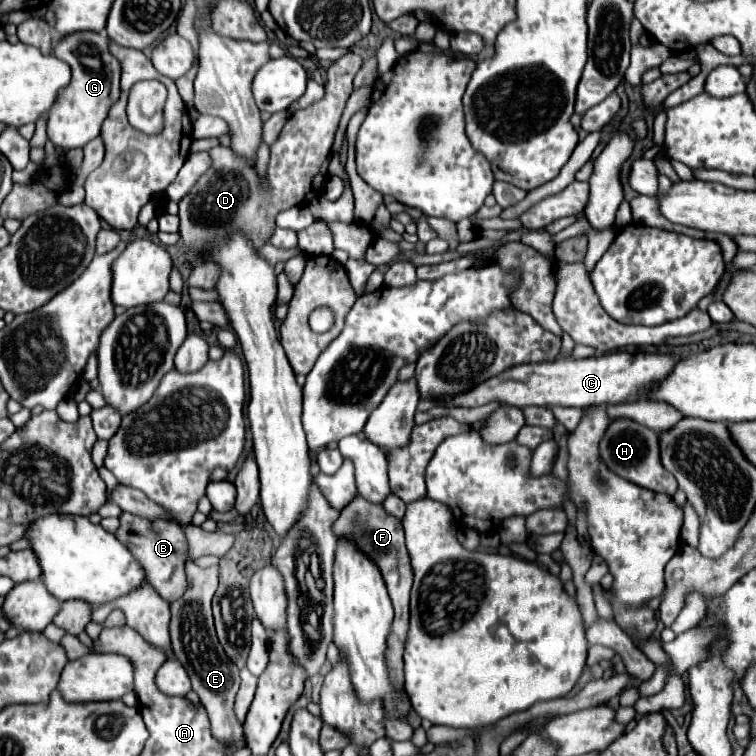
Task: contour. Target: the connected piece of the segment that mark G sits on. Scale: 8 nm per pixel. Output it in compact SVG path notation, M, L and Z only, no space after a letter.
M71 34L71 38L63 38L53 48L53 54L71 66L73 78L59 94L59 102L55 102L55 110L51 110L47 118L47 138L61 150L69 152L75 148L83 148L87 142L101 134L101 126L111 110L111 106L119 100L119 62L107 54L109 38L105 34Z

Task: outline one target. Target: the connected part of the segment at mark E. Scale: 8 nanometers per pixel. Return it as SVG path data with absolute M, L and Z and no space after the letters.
M195 562L185 564L187 572L187 590L179 600L171 602L171 646L175 652L175 658L183 664L187 670L193 690L201 698L203 708L207 710L209 722L211 722L211 734L217 742L233 746L243 740L243 728L241 722L235 718L235 694L239 690L239 668L229 660L229 656L223 652L215 626L211 616L211 598L217 590L217 566L211 568L199 568Z

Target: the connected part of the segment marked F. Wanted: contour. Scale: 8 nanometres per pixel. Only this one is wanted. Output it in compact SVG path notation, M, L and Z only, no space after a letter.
M355 496L335 520L333 534L341 540L353 542L357 550L369 556L369 560L383 574L383 580L387 584L387 590L395 608L395 620L391 628L391 650L387 650L387 662L391 662L391 670L395 670L395 682L399 682L399 688L403 688L403 658L401 656L403 656L403 642L409 630L409 590L413 584L413 570L411 570L409 554L405 548L403 524L395 516L387 514L383 504L373 504L365 500L363 496Z

